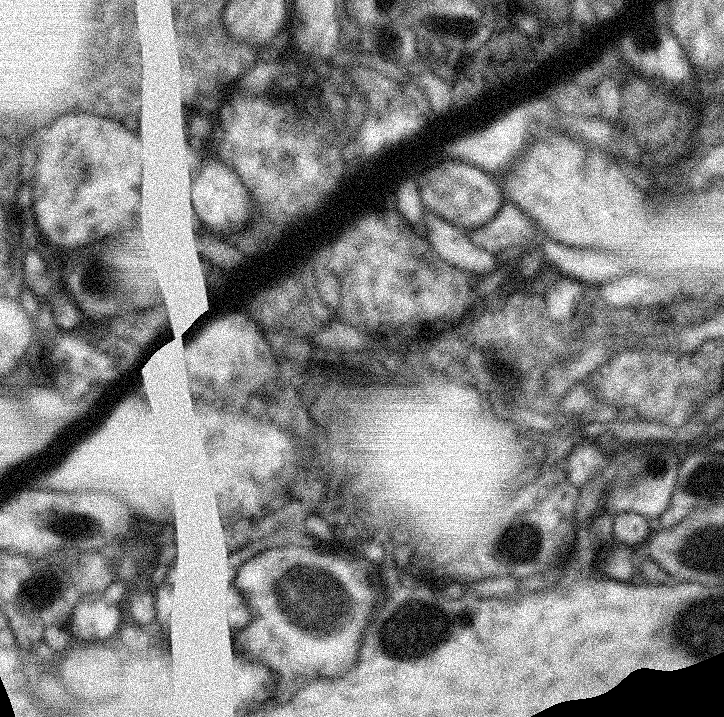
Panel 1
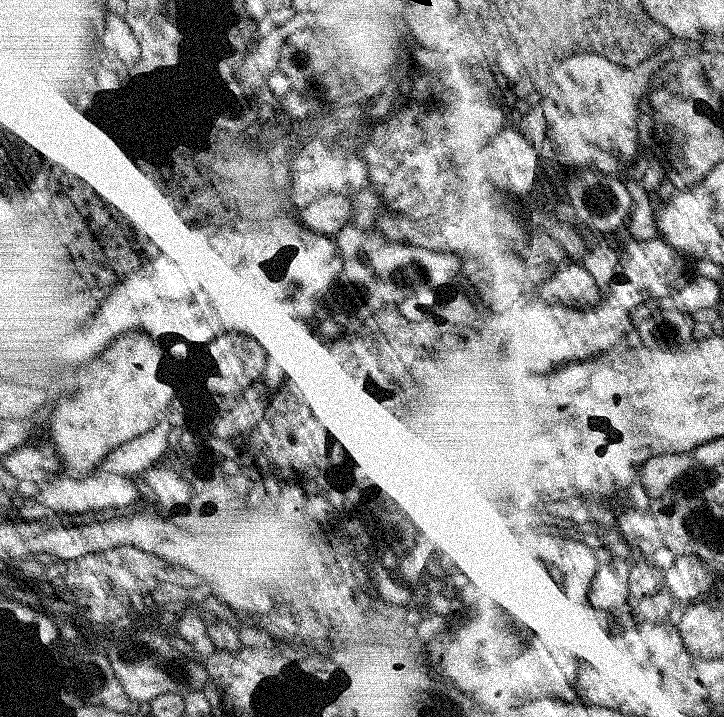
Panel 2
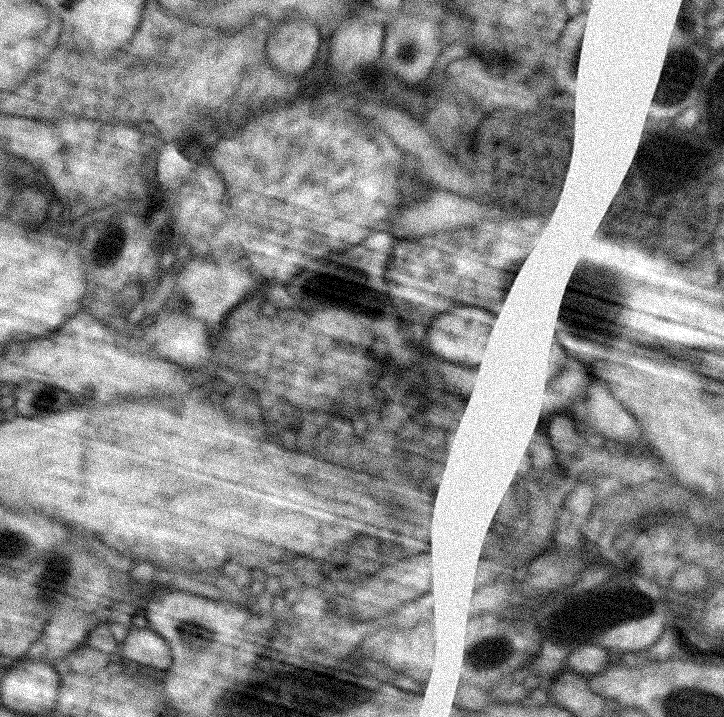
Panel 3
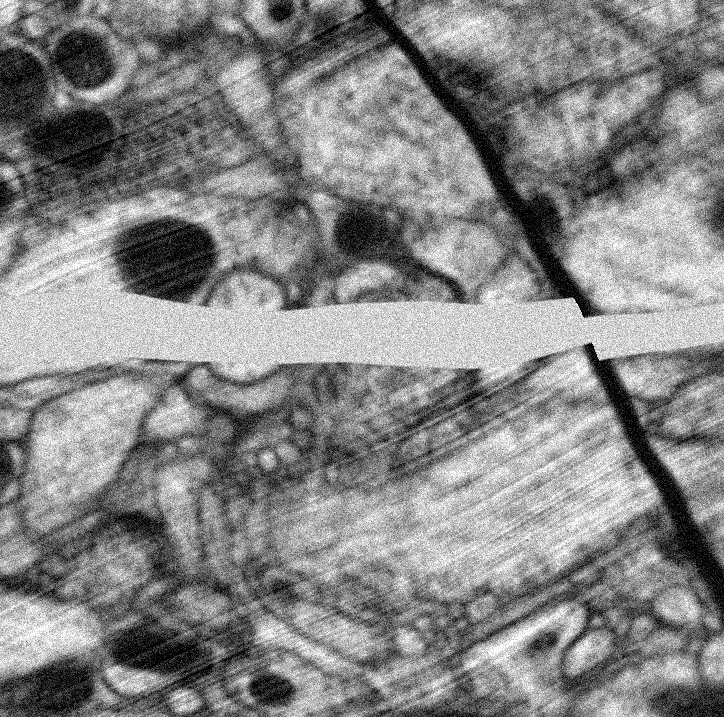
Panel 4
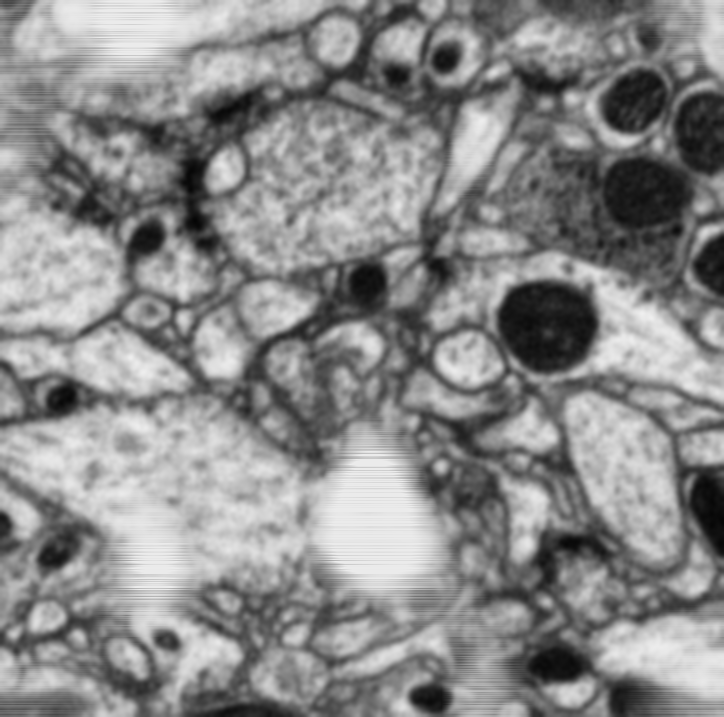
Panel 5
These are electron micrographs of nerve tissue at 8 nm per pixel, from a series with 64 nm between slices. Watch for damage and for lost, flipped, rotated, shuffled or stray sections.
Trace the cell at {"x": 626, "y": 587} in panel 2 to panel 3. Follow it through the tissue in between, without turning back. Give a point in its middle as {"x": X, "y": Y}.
{"x": 143, "y": 646}

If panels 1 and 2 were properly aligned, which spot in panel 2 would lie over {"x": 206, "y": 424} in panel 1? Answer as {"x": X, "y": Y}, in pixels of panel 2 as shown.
{"x": 575, "y": 401}

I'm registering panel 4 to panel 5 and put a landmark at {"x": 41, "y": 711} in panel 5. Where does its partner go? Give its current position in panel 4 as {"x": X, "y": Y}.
{"x": 675, "y": 699}

